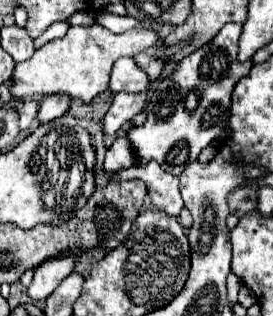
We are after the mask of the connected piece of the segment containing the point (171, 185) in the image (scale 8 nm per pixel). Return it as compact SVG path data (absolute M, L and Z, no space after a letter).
M148 162L146 166L132 166L126 170L120 170L116 174L106 174L104 170L94 169L96 176L96 186L102 190L108 186L108 182L128 182L130 178L140 178L146 188L148 194L152 198L152 204L166 212L172 218L180 216L180 210L184 204L181 195L178 194L178 178L172 174L166 174L156 162Z

